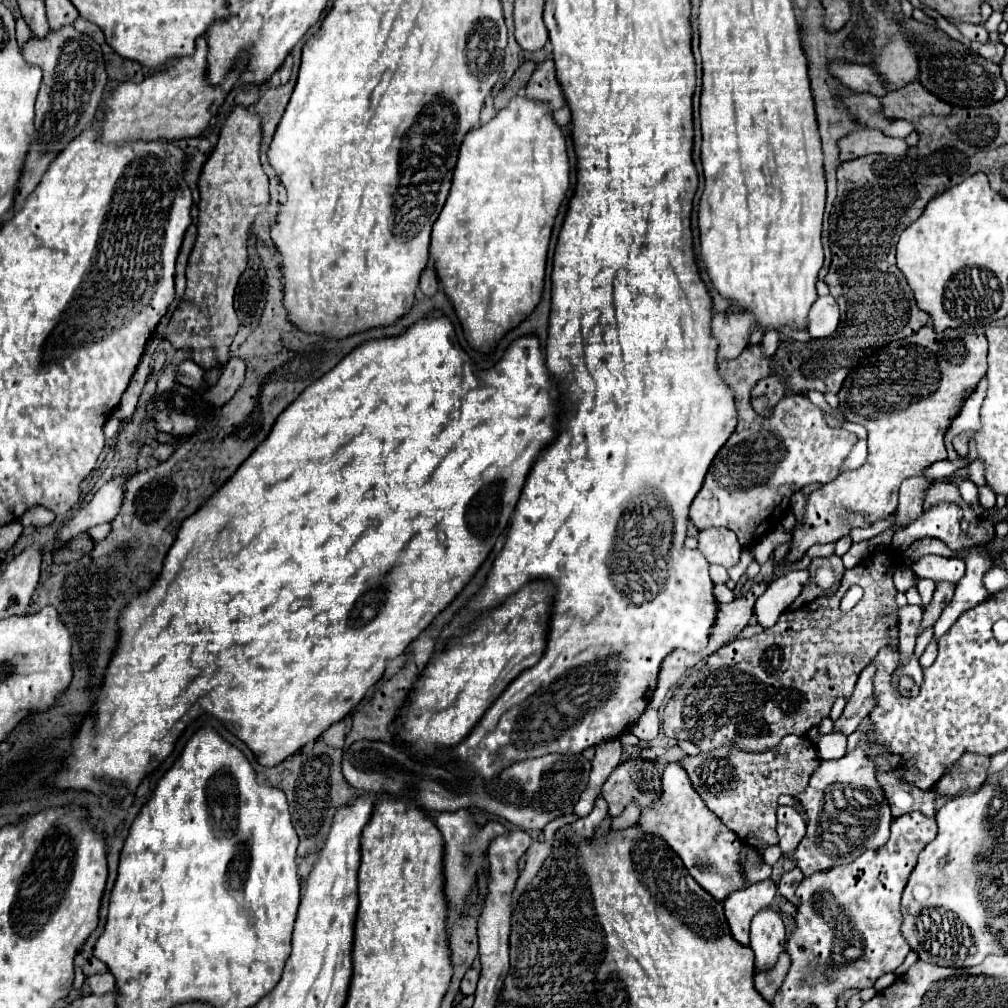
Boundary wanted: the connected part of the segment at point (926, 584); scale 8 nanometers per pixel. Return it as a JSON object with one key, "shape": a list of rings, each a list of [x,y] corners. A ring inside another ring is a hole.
{"shape":[[[918,580],[916,588],[918,588],[918,592],[920,592],[922,600],[924,600],[924,606],[928,606],[928,602],[932,600],[932,594],[934,594],[934,588],[936,588],[936,584],[934,584],[932,580]]]}

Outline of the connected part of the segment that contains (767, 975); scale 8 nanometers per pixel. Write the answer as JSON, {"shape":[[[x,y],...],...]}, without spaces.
{"shape":[[[784,952],[784,954],[778,958],[778,962],[776,962],[776,966],[774,966],[772,970],[768,970],[768,972],[758,972],[758,974],[756,974],[754,986],[756,986],[758,994],[760,994],[766,1002],[772,1004],[776,992],[780,990],[780,986],[782,986],[782,982],[784,982],[784,976],[788,974],[788,968],[790,968],[790,956]]]}

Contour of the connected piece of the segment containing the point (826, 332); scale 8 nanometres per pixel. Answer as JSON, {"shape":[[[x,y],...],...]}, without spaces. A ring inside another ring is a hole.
{"shape":[[[820,296],[808,314],[806,320],[806,332],[812,338],[824,338],[830,336],[840,320],[840,312],[838,312],[838,304],[832,296]]]}

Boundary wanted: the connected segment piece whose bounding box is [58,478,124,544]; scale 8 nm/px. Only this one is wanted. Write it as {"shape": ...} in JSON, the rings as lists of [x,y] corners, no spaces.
{"shape":[[[112,478],[108,484],[104,484],[96,492],[96,496],[80,510],[80,514],[62,526],[58,534],[62,538],[62,544],[70,542],[74,536],[78,536],[80,532],[86,532],[96,524],[112,522],[112,518],[116,518],[124,500],[122,484],[124,484],[124,478]]]}

